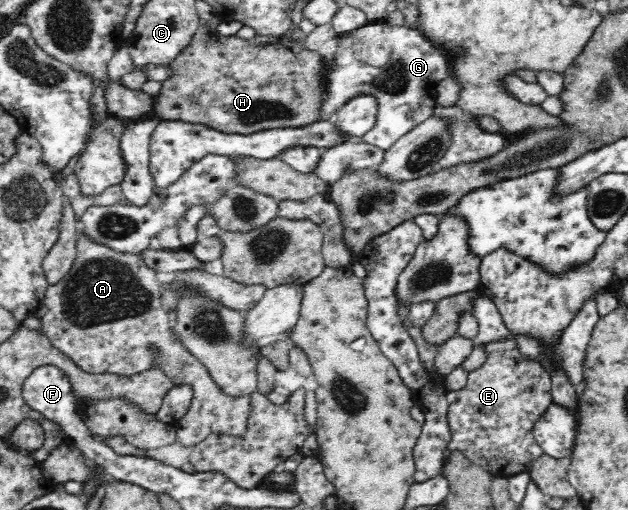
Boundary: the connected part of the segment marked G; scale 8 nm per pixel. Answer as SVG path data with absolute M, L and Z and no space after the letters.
M371 22L355 31L341 35L337 52L327 65L325 94L323 99L323 120L329 120L331 113L337 111L350 97L357 94L373 94L377 98L378 113L376 125L366 136L371 144L389 149L402 135L435 114L437 85L452 77L450 57L445 50L433 43L420 29L407 26L393 26L386 22Z

